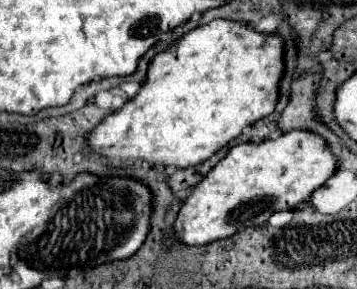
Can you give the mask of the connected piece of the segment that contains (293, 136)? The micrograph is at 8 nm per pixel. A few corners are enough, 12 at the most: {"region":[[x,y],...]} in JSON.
{"region":[[294,129],[234,145],[184,199],[174,239],[208,245],[310,203],[338,171]]}

